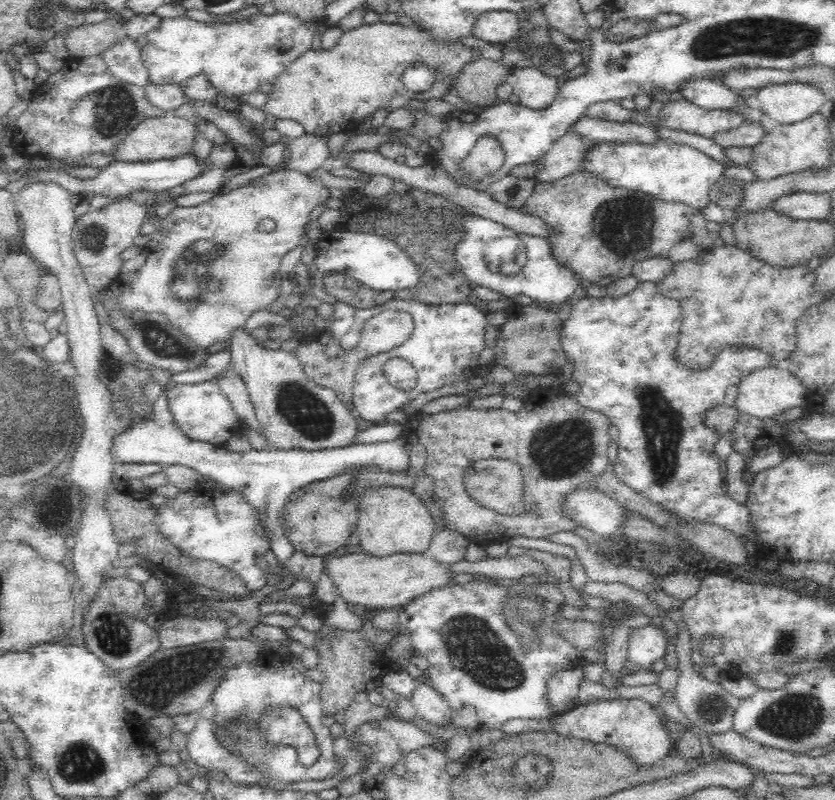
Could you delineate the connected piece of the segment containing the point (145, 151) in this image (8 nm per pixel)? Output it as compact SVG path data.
M173 113L161 117L148 117L138 124L118 143L110 156L114 162L153 161L175 157L192 151L195 127L190 120Z

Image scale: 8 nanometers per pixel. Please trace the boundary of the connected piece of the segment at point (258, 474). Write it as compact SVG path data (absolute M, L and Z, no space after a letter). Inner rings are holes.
M161 394L155 401L155 414L152 420L144 419L132 423L112 438L110 452L116 463L142 462L158 463L163 466L182 464L193 468L205 478L212 478L224 485L244 492L246 499L260 509L261 520L266 533L272 539L272 551L278 560L283 574L287 570L282 567L295 553L294 545L285 537L279 520L282 506L289 496L301 486L321 481L322 479L340 476L352 468L360 466L377 468L386 474L404 474L411 470L410 452L412 439L400 435L394 440L383 440L371 443L352 443L348 446L322 450L284 450L272 445L264 450L250 449L247 452L228 452L225 446L212 442L203 442L189 438L176 424L174 413L168 405L167 396ZM266 513L266 516L263 514Z

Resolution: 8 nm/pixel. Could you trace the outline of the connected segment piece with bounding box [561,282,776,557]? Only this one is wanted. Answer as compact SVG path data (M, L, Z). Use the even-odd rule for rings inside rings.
M642 282L639 286L632 290L632 292L620 298L612 298L611 296L604 296L603 298L591 298L580 293L573 300L573 308L570 311L570 317L564 321L561 330L562 345L567 355L567 360L573 364L573 379L578 383L579 390L576 398L583 406L602 412L610 422L618 429L620 434L617 440L617 454L615 466L610 470L616 476L629 486L635 493L638 493L642 498L647 498L652 504L655 504L659 509L663 510L665 514L669 514L669 518L682 525L709 525L714 524L721 526L723 529L729 530L736 534L736 536L744 543L746 550L750 556L760 555L764 550L764 541L758 533L758 525L754 523L752 518L752 511L746 503L742 504L736 502L728 493L724 493L722 487L724 486L724 478L722 477L722 464L720 457L716 455L714 446L718 444L720 438L720 431L714 427L710 427L705 422L705 415L708 410L714 409L725 400L725 391L730 385L737 385L742 376L748 374L751 370L766 365L776 365L774 362L769 362L762 352L755 349L743 349L742 347L726 347L722 348L712 362L708 366L688 366L682 365L681 359L678 357L678 348L681 336L682 315L680 315L679 305L677 301L670 298L662 297L662 294L656 291L656 284L650 282Z

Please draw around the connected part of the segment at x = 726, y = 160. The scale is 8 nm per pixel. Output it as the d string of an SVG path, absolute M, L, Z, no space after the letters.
M656 124L653 126L656 134L659 138L670 140L672 142L686 144L688 146L693 146L698 150L704 152L704 154L710 155L710 158L716 160L716 162L721 163L724 167L730 168L730 166L734 166L734 161L726 155L725 148L718 146L718 144L714 144L710 138L706 138L705 136L699 134L687 133L686 131L674 130L664 125Z

